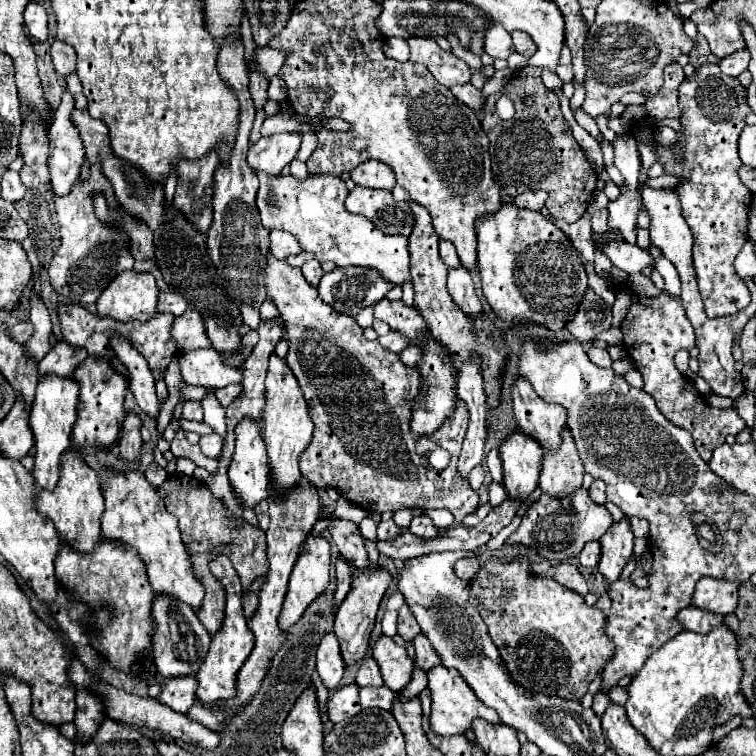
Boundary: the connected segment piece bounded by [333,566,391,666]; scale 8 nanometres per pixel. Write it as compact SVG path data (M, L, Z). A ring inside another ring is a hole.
M373 566L367 568L367 570L361 570L361 574L357 574L353 578L351 590L336 612L333 628L346 666L351 666L365 658L365 654L369 650L369 636L371 636L373 624L375 624L377 608L379 608L379 602L381 602L389 584L391 584L391 576L385 570L373 568Z

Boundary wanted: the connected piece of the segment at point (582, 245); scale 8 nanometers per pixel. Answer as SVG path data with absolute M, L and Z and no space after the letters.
M587 212L581 220L577 220L575 224L567 224L565 220L559 220L559 218L553 218L553 216L547 216L549 222L553 222L557 228L561 228L573 242L575 242L575 248L579 248L579 252L583 254L583 258L593 264L595 262L595 248L593 248L593 240L591 240L591 214Z

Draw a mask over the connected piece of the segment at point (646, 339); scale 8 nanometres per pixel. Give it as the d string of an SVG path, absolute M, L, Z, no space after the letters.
M619 284L617 288L625 288L633 296L633 304L623 320L621 332L623 332L623 348L633 358L635 368L641 372L645 386L643 390L655 398L661 414L673 422L679 428L685 428L691 432L697 452L703 460L709 460L713 450L721 444L725 444L727 436L735 436L745 428L745 420L737 414L735 408L719 410L709 406L701 394L695 390L693 382L689 382L673 364L673 356L677 350L693 348L695 346L695 332L691 322L685 316L685 310L681 302L677 302L671 296L657 296L657 298L645 298L633 294L627 284Z

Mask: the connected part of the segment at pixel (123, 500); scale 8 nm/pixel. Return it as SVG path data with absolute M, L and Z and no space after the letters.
M105 470L101 474L101 486L105 496L105 512L101 518L101 534L105 540L113 540L137 550L139 558L145 562L149 582L157 596L167 594L177 598L183 604L189 604L195 612L201 608L205 588L199 584L191 556L181 540L179 520L165 510L161 496L155 492L155 486L147 482L145 474L133 472L113 472Z

